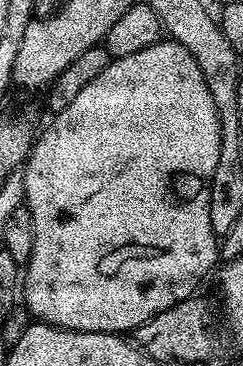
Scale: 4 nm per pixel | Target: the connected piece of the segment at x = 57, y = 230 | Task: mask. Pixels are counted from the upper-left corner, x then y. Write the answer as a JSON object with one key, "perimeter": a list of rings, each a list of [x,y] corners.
{"perimeter":[[[162,38],[135,54],[116,57],[95,82],[83,86],[69,107],[52,119],[53,128],[36,137],[35,147],[23,168],[23,200],[35,226],[35,246],[23,272],[23,304],[40,323],[70,328],[72,332],[132,333],[140,324],[155,318],[155,314],[190,299],[196,293],[193,291],[197,283],[212,270],[213,263],[218,263],[219,240],[213,235],[209,209],[209,186],[213,183],[221,145],[221,116],[215,98],[211,98],[211,90],[203,82],[203,70],[199,70],[189,51],[182,44]]]}

